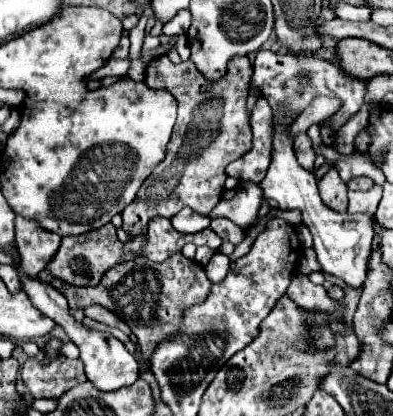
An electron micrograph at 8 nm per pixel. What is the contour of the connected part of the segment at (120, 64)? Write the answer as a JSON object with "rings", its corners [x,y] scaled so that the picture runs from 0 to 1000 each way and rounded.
{"rings":[[[282,137],[277,151],[272,151],[262,166],[252,166],[247,175],[237,175],[221,192],[257,190],[257,185],[272,185],[272,180],[318,185],[323,171],[328,171],[328,161],[333,161],[333,142],[328,142],[328,137],[323,137],[323,142],[293,142],[293,137]]]}

